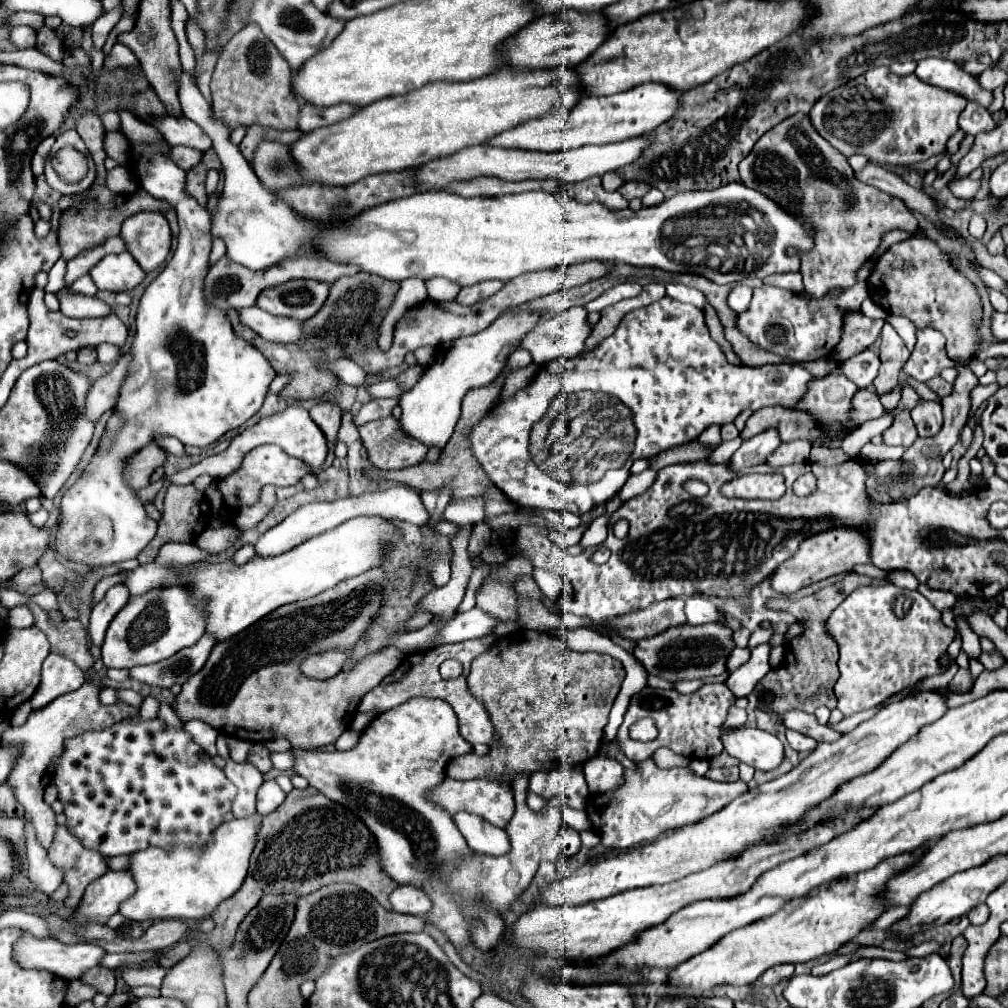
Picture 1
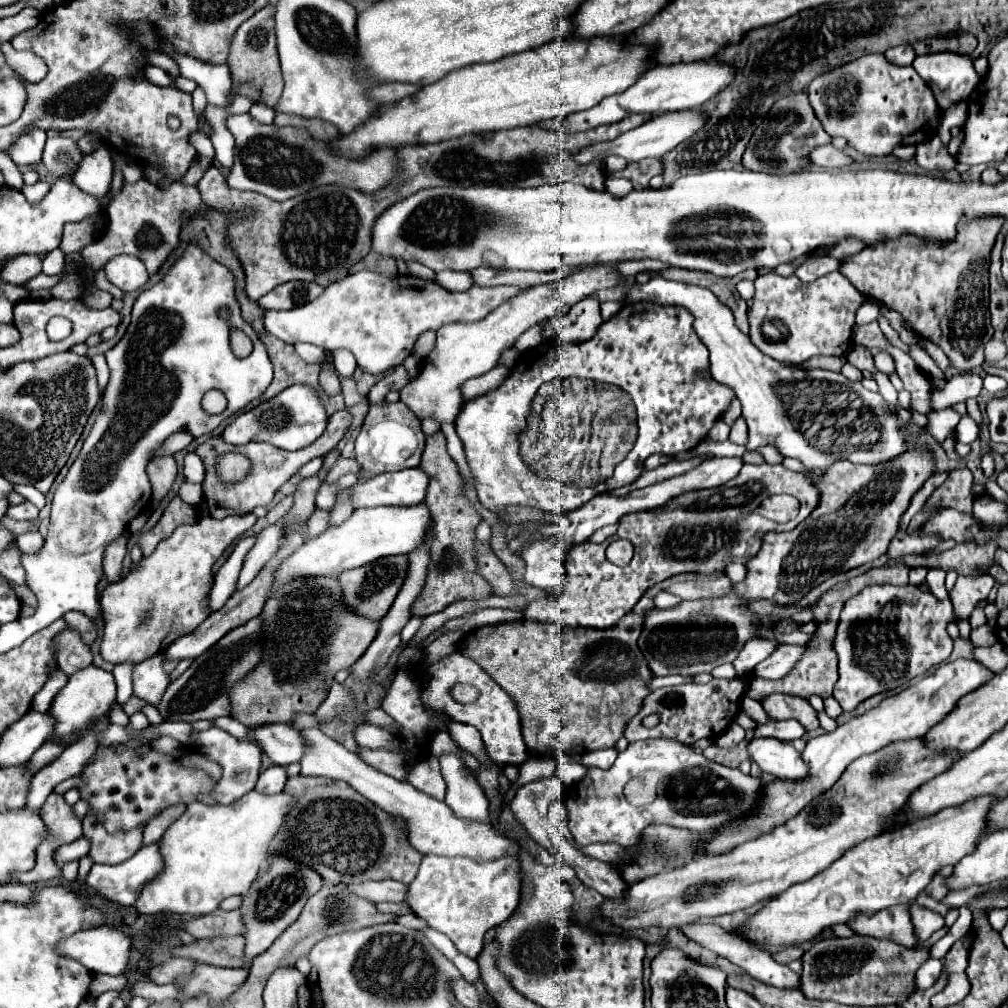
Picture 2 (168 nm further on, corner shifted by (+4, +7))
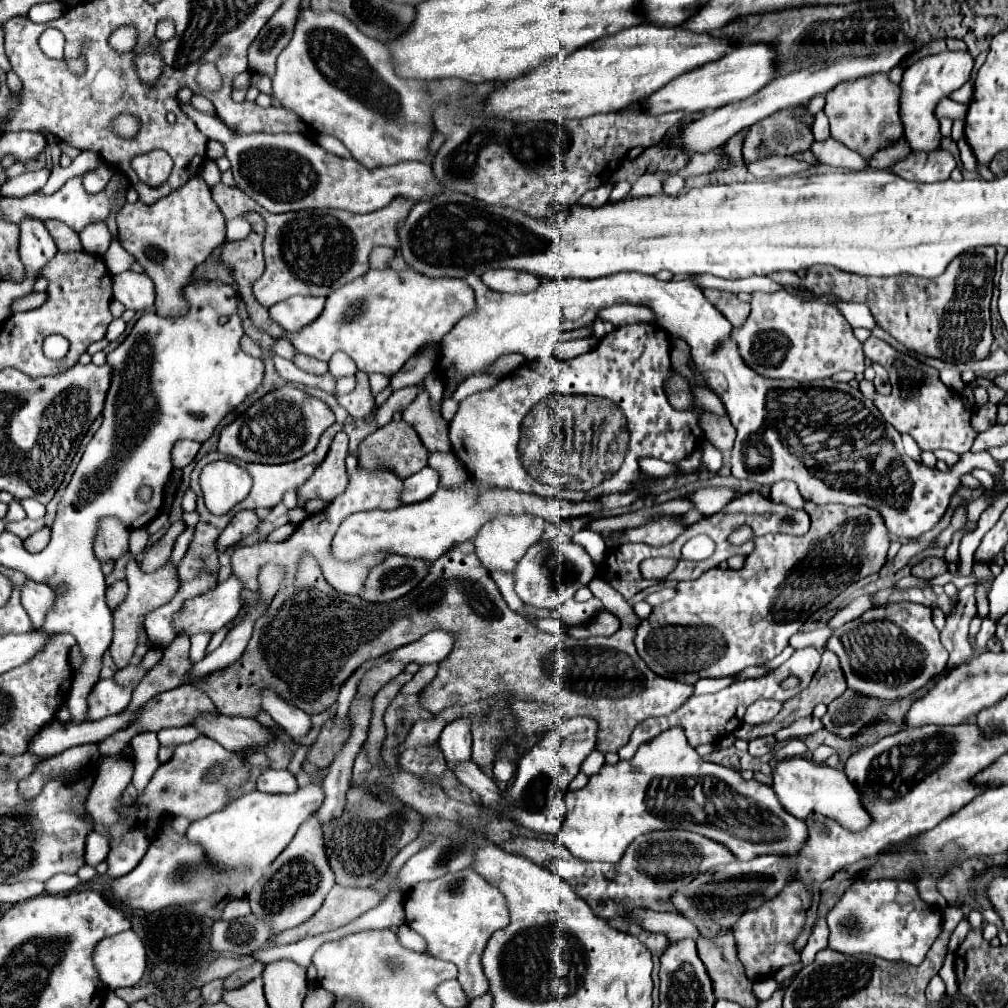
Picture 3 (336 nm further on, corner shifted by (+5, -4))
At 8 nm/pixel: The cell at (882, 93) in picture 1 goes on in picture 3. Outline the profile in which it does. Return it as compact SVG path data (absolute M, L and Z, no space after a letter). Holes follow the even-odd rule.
M885 73L843 83L841 87L829 91L825 95L825 113L831 123L831 137L857 151L865 159L869 159L877 149L897 141L903 135L901 121L897 119L897 91L901 91L899 85L889 83Z

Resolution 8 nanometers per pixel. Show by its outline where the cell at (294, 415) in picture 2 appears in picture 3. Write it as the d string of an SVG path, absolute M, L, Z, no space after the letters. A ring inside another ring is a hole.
M283 385L257 399L233 423L221 429L219 451L247 463L289 463L311 453L317 447L321 433L333 423L335 415L321 399L311 397L293 385Z

